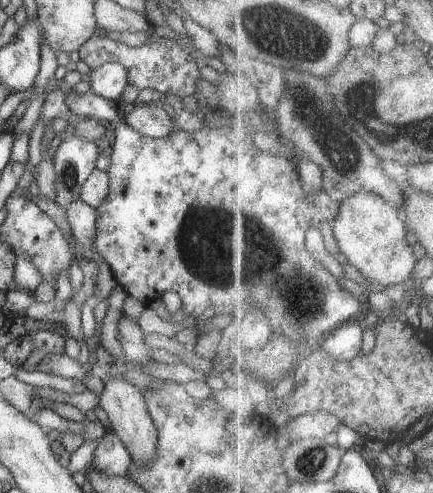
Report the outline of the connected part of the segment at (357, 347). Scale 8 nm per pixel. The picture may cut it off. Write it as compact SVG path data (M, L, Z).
M357 322L348 323L334 332L322 346L334 357L342 361L354 361L364 350L366 330Z

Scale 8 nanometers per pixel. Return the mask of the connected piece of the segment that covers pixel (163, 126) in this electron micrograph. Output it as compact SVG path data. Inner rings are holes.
M138 103L135 107L128 116L122 117L135 132L146 137L162 137L178 130L175 120L168 116L163 107L156 106L156 103Z

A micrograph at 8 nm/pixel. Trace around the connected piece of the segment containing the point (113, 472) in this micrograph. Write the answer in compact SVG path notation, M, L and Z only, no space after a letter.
M113 432L103 433L93 457L91 466L97 469L99 474L108 477L128 476L133 466L133 459L126 446Z

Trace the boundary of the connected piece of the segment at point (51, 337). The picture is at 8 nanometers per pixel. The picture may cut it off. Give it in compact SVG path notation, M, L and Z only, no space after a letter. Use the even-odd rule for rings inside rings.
M28 332L33 345L32 354L26 358L23 368L26 371L36 371L40 362L46 360L48 356L53 354L65 354L64 336L55 334L54 332Z

